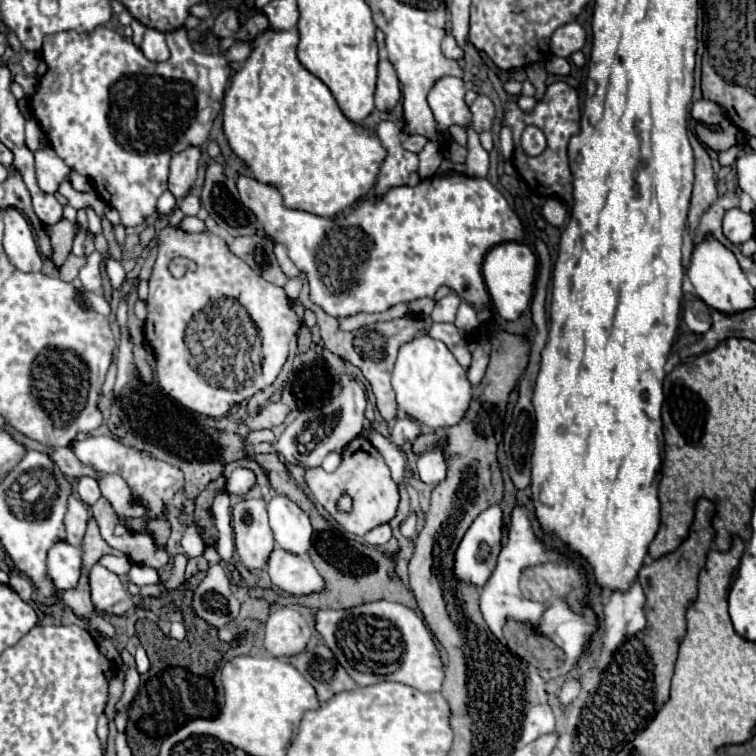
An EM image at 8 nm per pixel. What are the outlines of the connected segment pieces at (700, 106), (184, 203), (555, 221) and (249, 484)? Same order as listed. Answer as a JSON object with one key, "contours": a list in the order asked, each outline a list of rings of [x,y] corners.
{"contours":[[[[697,100],[691,108],[691,116],[707,126],[715,126],[715,124],[721,124],[725,120],[725,114],[723,114],[723,108],[717,104],[717,102],[711,102],[711,100]]],[[[189,194],[189,196],[185,196],[185,198],[179,200],[179,208],[183,210],[185,216],[197,216],[199,206],[201,206],[201,202],[199,202],[199,198],[193,196],[193,194]]],[[[549,198],[541,206],[541,212],[539,214],[551,226],[563,226],[563,222],[565,222],[565,206],[561,206],[561,202],[557,202],[557,198]]],[[[235,468],[231,472],[231,478],[227,480],[225,492],[233,494],[233,496],[245,496],[249,492],[249,488],[253,488],[257,482],[257,476],[251,468]]]]}

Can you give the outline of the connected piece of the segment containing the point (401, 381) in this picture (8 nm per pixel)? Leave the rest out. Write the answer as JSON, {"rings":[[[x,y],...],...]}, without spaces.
{"rings":[[[419,334],[399,348],[391,382],[399,408],[419,424],[425,424],[433,430],[457,424],[471,402],[467,370],[459,366],[459,362],[443,342],[431,338],[429,334]]]}

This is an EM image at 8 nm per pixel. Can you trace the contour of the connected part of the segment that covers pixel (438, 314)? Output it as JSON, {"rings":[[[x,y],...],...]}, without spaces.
{"rings":[[[451,292],[449,296],[437,300],[435,310],[431,314],[433,322],[455,322],[455,314],[457,314],[459,304],[461,304],[461,298],[455,292]]]}

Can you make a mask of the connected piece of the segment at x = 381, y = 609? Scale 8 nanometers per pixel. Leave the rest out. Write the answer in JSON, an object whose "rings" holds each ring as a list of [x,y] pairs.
{"rings":[[[379,600],[349,610],[317,610],[315,628],[359,686],[393,680],[421,692],[441,690],[445,672],[433,636],[423,618],[403,604]]]}

